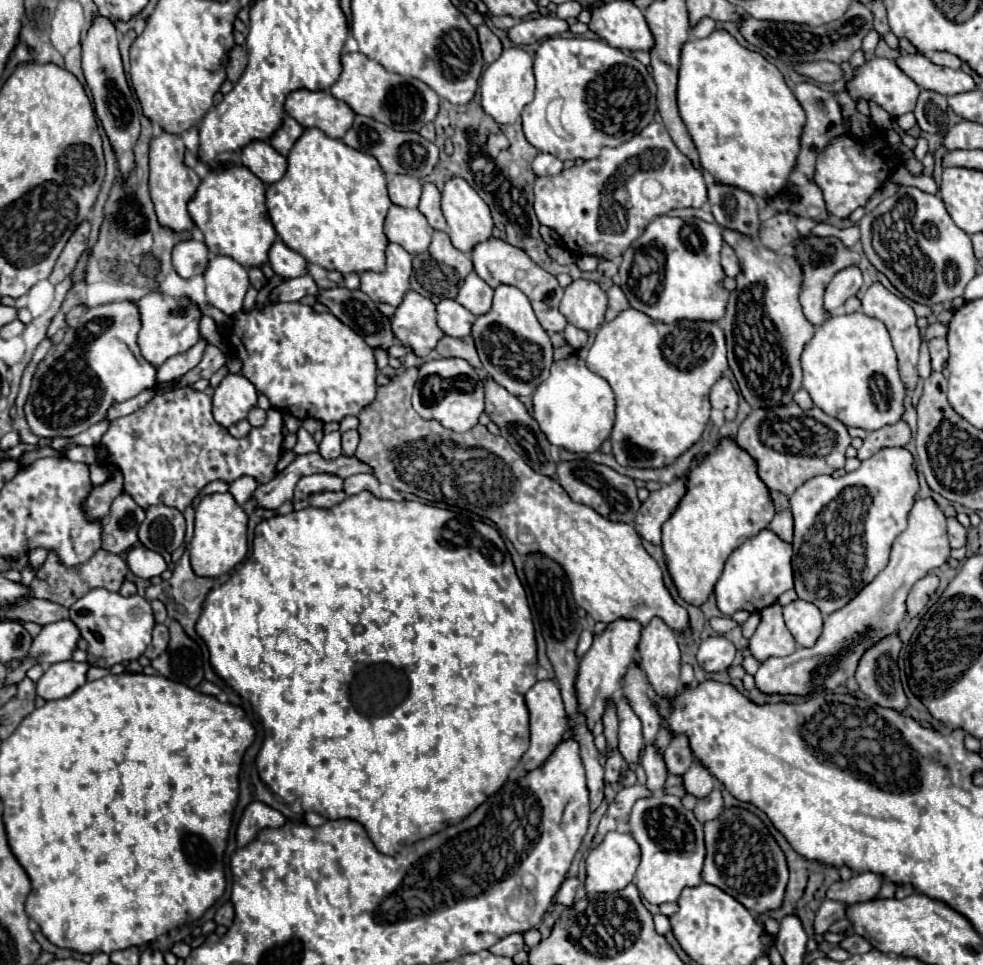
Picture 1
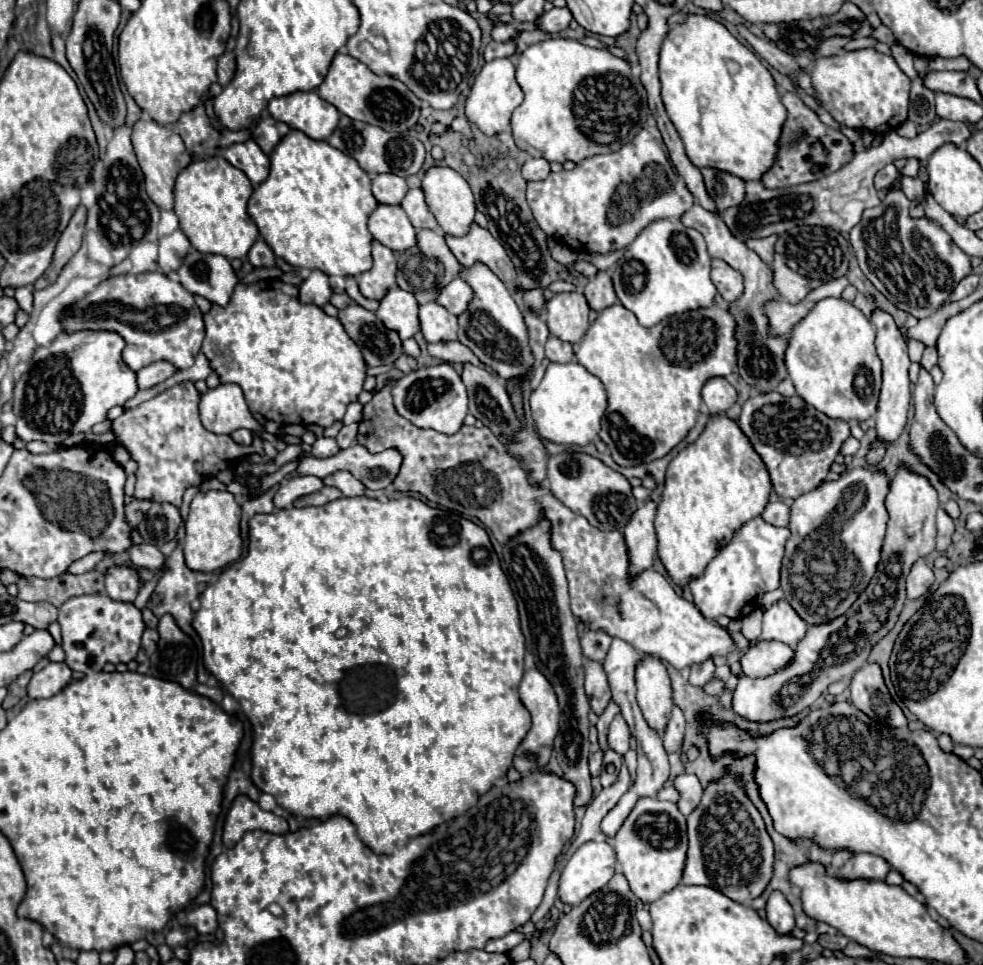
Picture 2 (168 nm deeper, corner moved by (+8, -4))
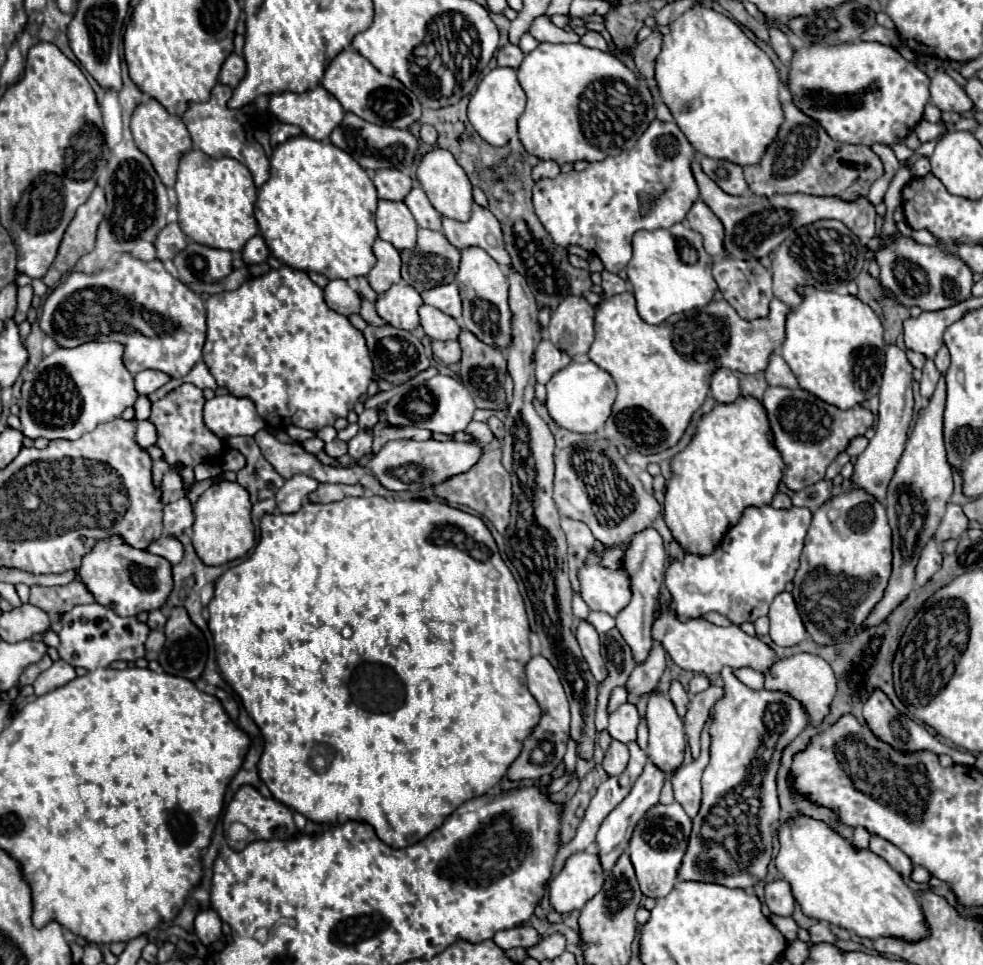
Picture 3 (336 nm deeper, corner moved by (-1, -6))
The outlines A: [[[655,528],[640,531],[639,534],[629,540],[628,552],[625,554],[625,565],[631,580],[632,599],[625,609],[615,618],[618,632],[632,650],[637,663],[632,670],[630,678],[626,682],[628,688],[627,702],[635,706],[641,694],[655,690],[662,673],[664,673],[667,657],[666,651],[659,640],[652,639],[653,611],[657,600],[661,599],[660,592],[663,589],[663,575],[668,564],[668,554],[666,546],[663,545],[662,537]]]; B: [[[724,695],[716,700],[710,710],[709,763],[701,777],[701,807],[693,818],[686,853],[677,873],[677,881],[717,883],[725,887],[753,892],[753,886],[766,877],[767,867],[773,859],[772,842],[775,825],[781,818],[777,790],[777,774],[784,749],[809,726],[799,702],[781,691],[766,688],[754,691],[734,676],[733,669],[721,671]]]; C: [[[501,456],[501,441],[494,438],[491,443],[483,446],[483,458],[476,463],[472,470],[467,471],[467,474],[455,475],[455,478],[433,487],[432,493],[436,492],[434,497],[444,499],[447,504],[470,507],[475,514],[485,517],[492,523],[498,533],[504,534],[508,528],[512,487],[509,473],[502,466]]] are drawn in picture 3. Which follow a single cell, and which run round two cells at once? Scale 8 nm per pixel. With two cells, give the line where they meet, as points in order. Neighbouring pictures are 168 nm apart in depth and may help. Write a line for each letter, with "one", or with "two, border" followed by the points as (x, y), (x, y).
A: two, border (653, 640), (648, 653), (637, 664)
B: one
C: one

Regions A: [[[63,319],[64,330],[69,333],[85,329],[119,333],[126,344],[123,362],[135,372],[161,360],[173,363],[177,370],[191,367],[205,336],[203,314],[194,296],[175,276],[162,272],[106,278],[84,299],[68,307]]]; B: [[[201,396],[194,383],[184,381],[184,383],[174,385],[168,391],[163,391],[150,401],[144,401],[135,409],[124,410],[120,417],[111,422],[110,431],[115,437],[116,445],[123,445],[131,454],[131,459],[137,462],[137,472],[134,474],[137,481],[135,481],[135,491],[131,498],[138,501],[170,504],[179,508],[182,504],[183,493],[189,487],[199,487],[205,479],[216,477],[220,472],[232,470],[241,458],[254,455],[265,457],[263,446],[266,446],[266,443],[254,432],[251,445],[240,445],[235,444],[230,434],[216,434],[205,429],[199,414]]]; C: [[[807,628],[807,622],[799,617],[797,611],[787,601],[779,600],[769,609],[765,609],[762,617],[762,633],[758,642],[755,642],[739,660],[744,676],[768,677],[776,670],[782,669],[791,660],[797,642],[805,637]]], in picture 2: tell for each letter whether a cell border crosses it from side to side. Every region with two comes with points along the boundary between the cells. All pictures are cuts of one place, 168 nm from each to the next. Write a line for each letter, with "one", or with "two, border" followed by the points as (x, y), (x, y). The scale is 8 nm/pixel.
A: one
B: one
C: two, border (759, 640), (774, 639), (785, 642), (793, 648)

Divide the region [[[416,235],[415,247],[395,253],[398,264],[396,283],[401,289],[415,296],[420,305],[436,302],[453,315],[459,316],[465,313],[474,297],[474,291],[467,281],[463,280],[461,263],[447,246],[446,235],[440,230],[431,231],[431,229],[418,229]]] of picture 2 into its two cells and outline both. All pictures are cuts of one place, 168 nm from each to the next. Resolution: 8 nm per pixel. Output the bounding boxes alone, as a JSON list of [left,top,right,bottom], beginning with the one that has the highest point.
[[395,229,462,305],[436,275,473,316]]

